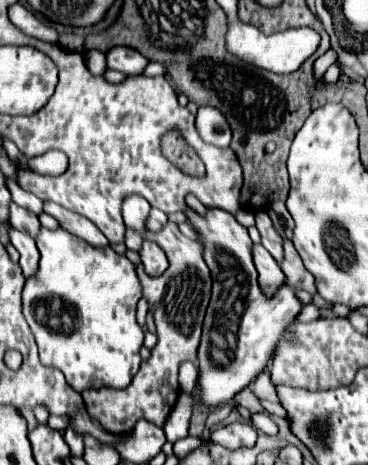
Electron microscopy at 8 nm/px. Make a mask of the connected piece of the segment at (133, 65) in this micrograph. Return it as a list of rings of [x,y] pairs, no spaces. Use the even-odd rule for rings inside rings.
[[[116,46],[112,48],[108,54],[108,68],[124,72],[126,76],[130,74],[142,74],[144,68],[148,66],[148,58],[144,58],[140,52],[132,50],[132,48],[124,48],[124,46]]]

